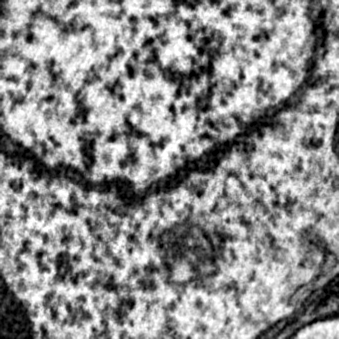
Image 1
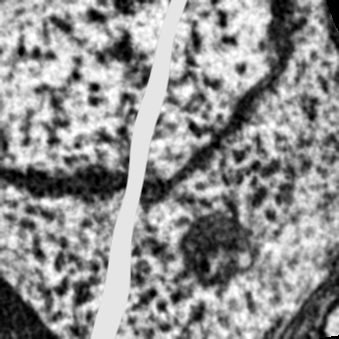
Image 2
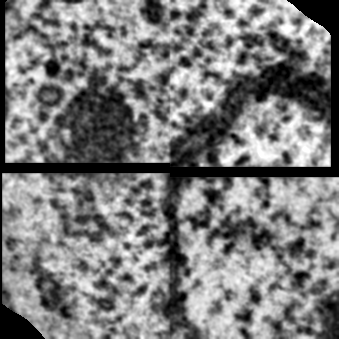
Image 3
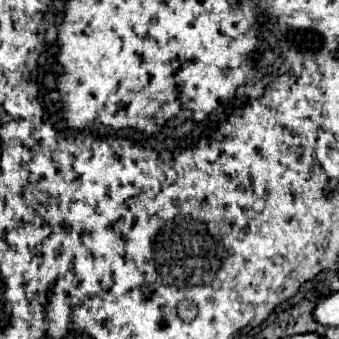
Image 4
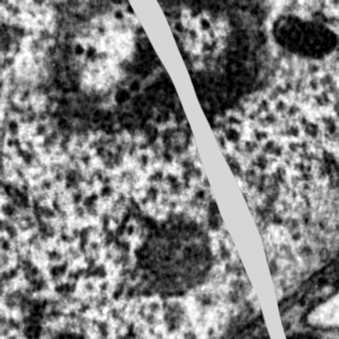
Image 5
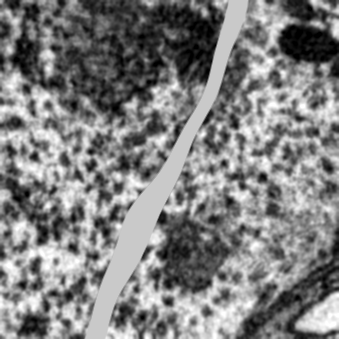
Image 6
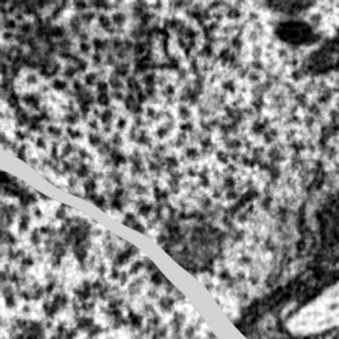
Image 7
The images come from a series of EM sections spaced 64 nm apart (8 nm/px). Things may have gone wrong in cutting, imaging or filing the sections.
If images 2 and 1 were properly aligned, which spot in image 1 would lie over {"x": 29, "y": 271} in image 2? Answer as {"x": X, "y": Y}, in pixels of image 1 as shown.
{"x": 14, "y": 236}

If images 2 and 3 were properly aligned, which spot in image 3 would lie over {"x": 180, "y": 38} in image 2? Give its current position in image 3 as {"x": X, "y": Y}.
{"x": 253, "y": 281}

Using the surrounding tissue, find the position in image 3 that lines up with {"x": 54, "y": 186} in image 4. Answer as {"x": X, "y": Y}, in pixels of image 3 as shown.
{"x": 214, "y": 63}

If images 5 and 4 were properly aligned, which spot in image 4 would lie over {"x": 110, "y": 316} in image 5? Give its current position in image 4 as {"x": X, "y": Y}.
{"x": 122, "y": 312}

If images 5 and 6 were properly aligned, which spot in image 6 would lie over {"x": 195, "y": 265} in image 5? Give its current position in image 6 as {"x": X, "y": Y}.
{"x": 210, "y": 261}

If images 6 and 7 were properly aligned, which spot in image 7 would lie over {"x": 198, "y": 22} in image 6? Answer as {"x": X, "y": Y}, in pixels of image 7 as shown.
{"x": 205, "y": 20}

